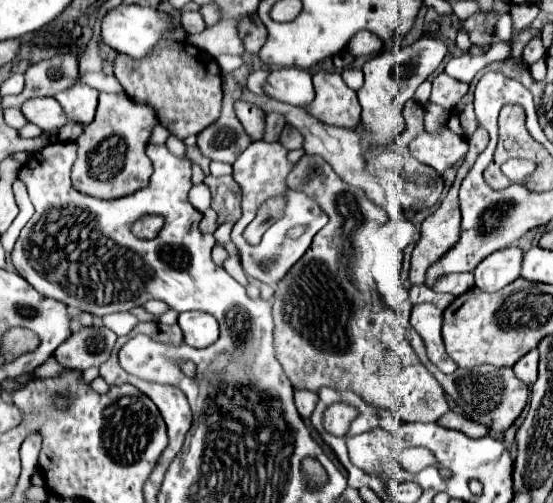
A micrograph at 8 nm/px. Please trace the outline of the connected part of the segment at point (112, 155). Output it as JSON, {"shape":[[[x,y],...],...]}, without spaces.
{"shape":[[[99,95],[99,107],[93,123],[77,137],[77,161],[73,165],[73,187],[97,199],[119,199],[147,187],[153,173],[151,161],[145,155],[151,129],[157,125],[157,115],[149,105],[131,101],[127,95]]]}

